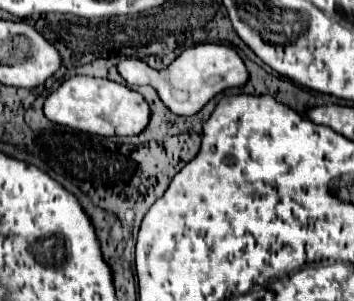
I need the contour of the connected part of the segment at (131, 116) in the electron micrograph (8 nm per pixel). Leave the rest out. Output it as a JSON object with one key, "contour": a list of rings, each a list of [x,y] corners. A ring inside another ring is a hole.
{"contour":[[[75,75],[65,79],[43,103],[43,113],[49,121],[73,127],[79,131],[111,137],[111,135],[139,135],[149,121],[149,105],[141,93],[127,89],[109,79],[95,79]]]}

